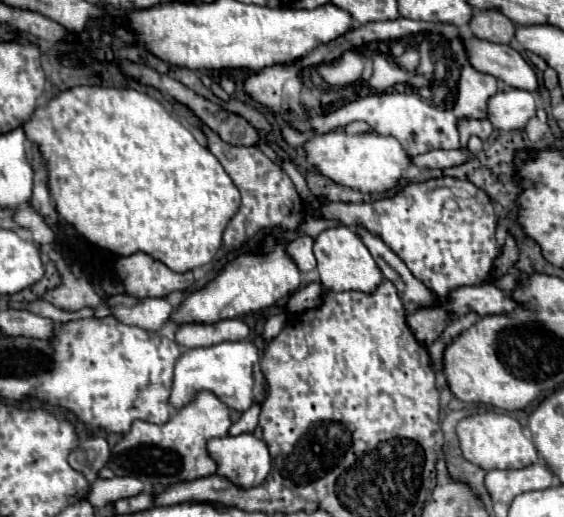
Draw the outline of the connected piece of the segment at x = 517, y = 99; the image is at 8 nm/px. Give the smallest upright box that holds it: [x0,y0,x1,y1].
[488,89,536,131]

